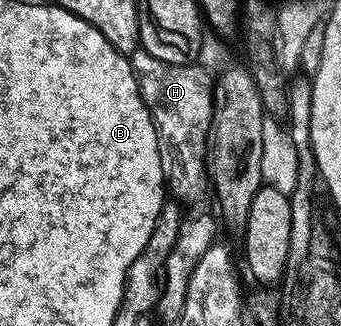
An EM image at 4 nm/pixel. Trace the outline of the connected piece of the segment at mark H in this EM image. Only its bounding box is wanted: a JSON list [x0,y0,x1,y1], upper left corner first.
[129,47,214,202]

